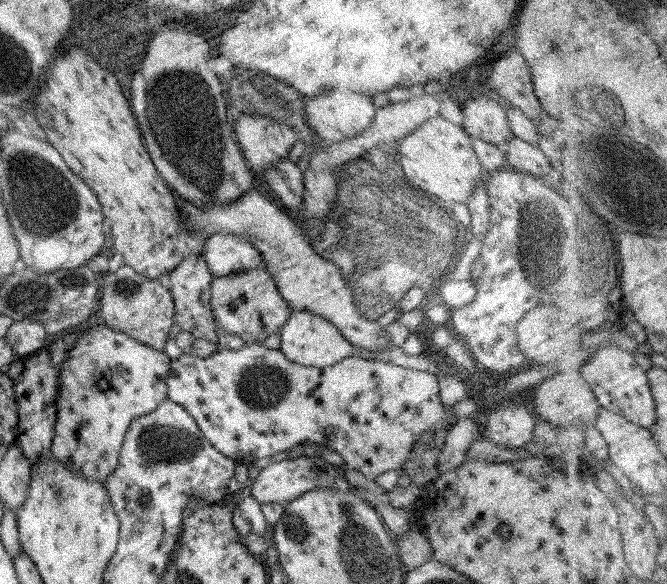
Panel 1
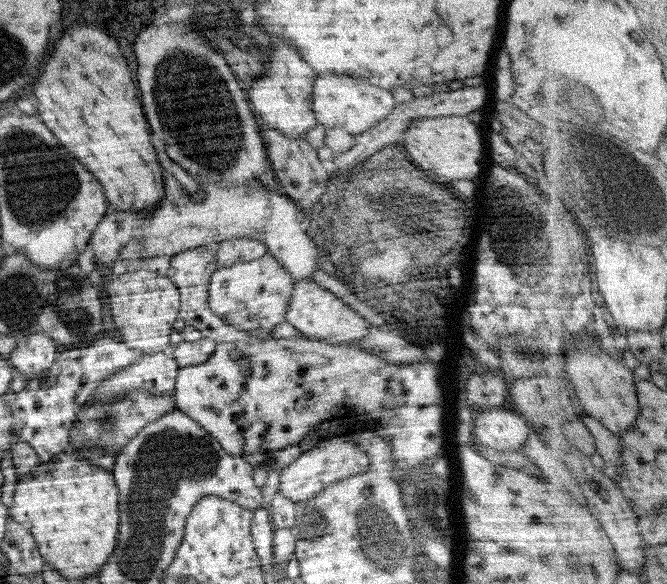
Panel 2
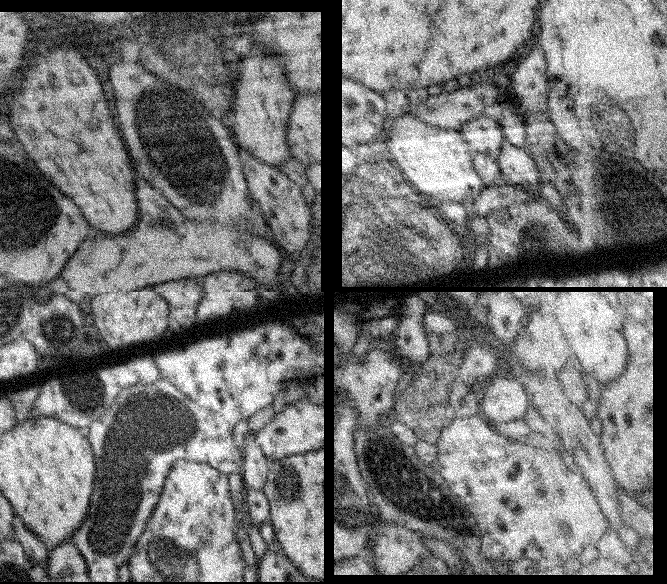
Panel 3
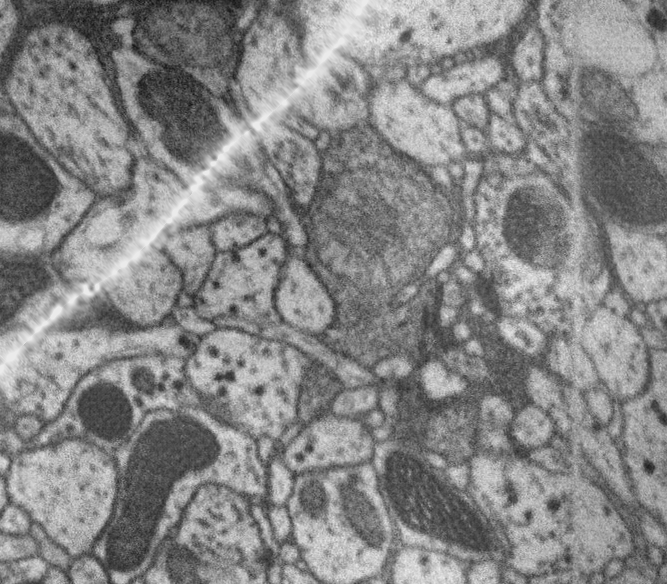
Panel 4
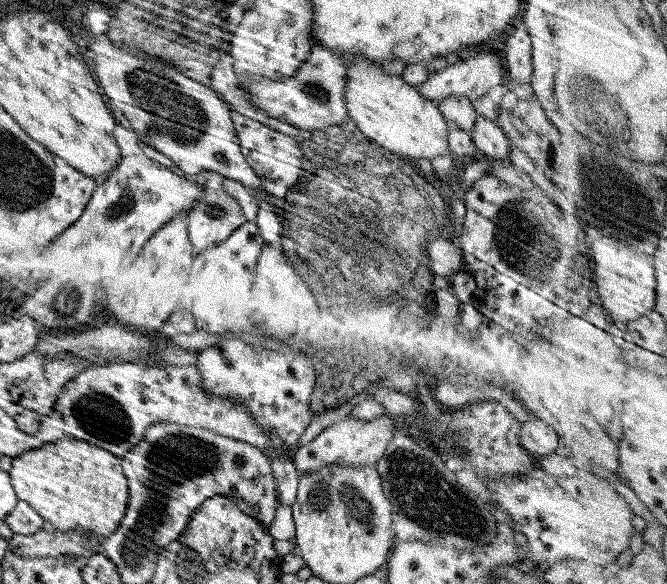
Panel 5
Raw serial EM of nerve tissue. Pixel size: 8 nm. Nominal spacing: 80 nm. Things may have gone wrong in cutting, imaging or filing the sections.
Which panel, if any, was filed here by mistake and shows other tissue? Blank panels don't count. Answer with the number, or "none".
none

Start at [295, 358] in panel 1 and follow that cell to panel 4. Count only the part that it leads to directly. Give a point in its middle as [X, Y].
[301, 301]

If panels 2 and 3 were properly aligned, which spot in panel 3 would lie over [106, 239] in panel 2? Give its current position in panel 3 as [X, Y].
[87, 268]

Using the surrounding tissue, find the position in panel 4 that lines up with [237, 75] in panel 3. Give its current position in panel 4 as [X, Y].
[242, 57]

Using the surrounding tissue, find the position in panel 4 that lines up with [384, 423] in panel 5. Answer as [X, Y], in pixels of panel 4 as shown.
[372, 414]

